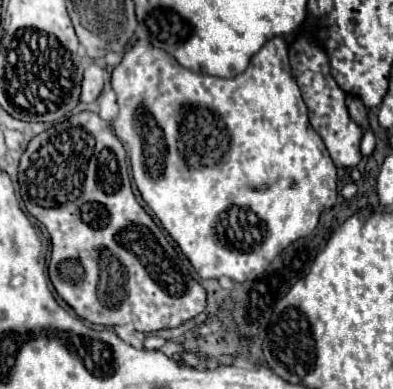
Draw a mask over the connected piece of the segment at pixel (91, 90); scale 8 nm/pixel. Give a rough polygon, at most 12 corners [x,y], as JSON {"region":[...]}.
{"region":[[90,65],[84,71],[84,103],[94,103],[104,89],[104,69]]}

